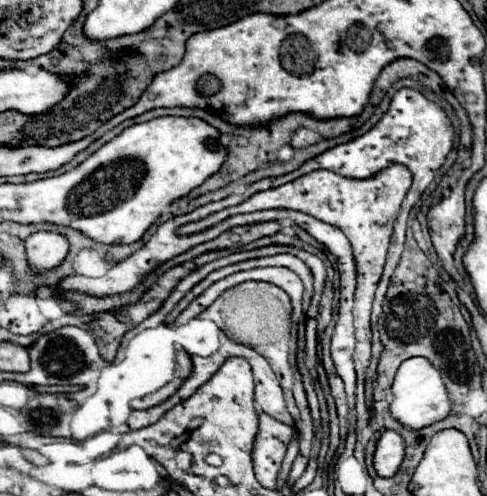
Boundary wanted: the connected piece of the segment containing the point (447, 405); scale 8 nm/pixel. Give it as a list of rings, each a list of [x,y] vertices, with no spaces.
[[[421,356],[407,358],[393,380],[393,400],[391,400],[391,414],[393,418],[413,430],[421,430],[425,426],[431,426],[439,420],[443,420],[451,412],[451,402],[447,398],[447,390],[443,384],[443,378],[439,370]]]

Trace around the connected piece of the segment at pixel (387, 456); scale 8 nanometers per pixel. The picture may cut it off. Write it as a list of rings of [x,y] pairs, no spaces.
[[[385,430],[377,442],[377,450],[375,450],[375,470],[381,478],[391,478],[395,476],[395,472],[399,470],[401,462],[403,462],[403,438],[393,432],[393,430]]]

